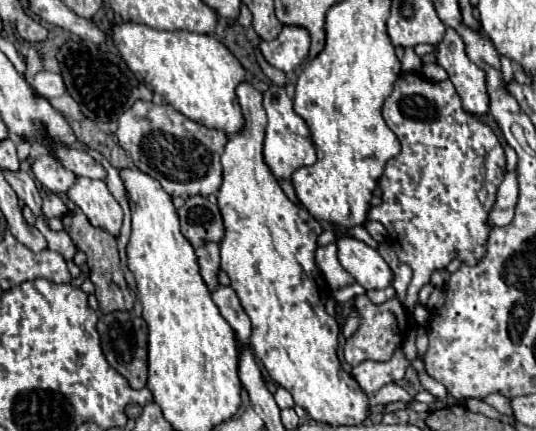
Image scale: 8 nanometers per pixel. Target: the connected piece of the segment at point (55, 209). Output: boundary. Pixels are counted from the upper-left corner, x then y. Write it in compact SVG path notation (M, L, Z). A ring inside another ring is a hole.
M47 193L47 197L43 199L43 213L53 219L53 217L63 217L67 213L65 203L55 195L55 193Z

